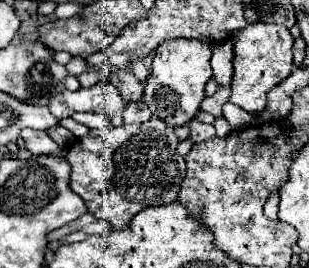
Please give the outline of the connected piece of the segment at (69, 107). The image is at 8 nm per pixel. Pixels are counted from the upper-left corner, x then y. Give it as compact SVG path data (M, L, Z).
M99 82L91 88L79 88L79 92L63 90L49 102L51 114L59 120L69 118L73 112L101 112L111 120L111 126L123 124L125 108L127 102L113 82Z

